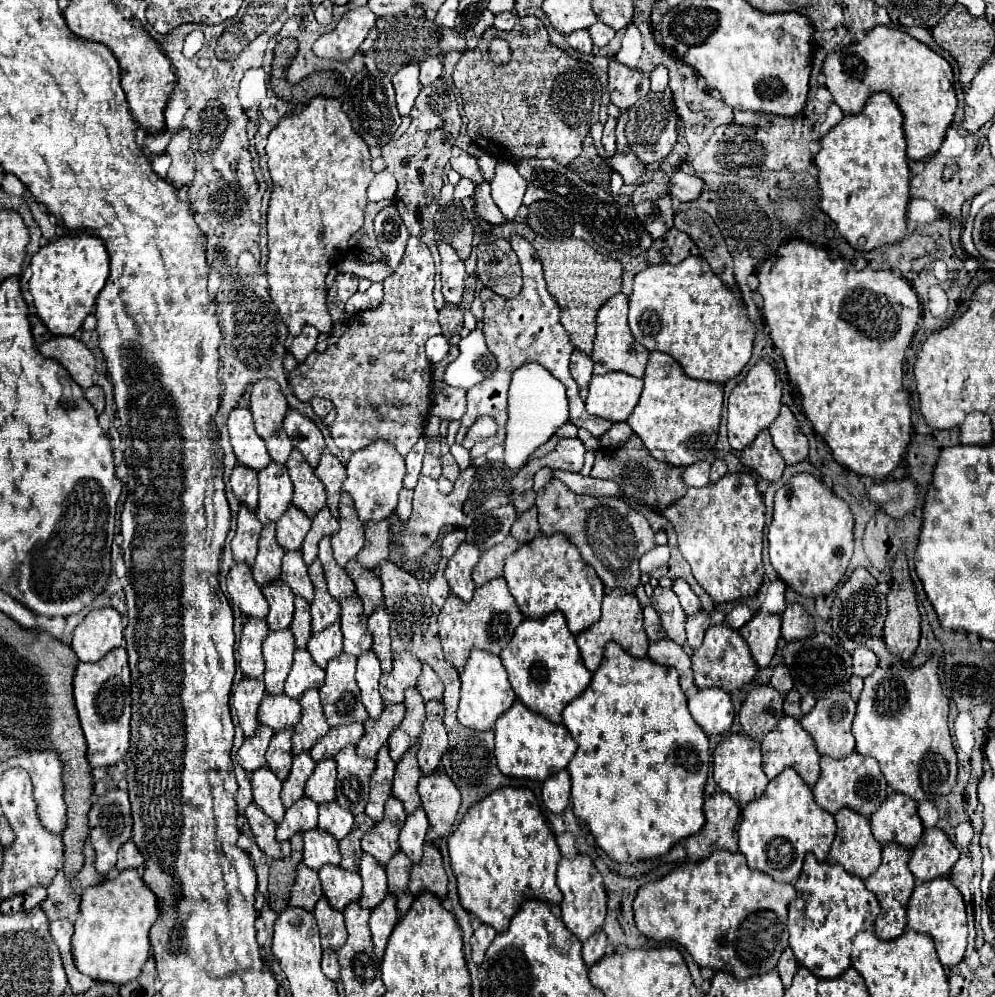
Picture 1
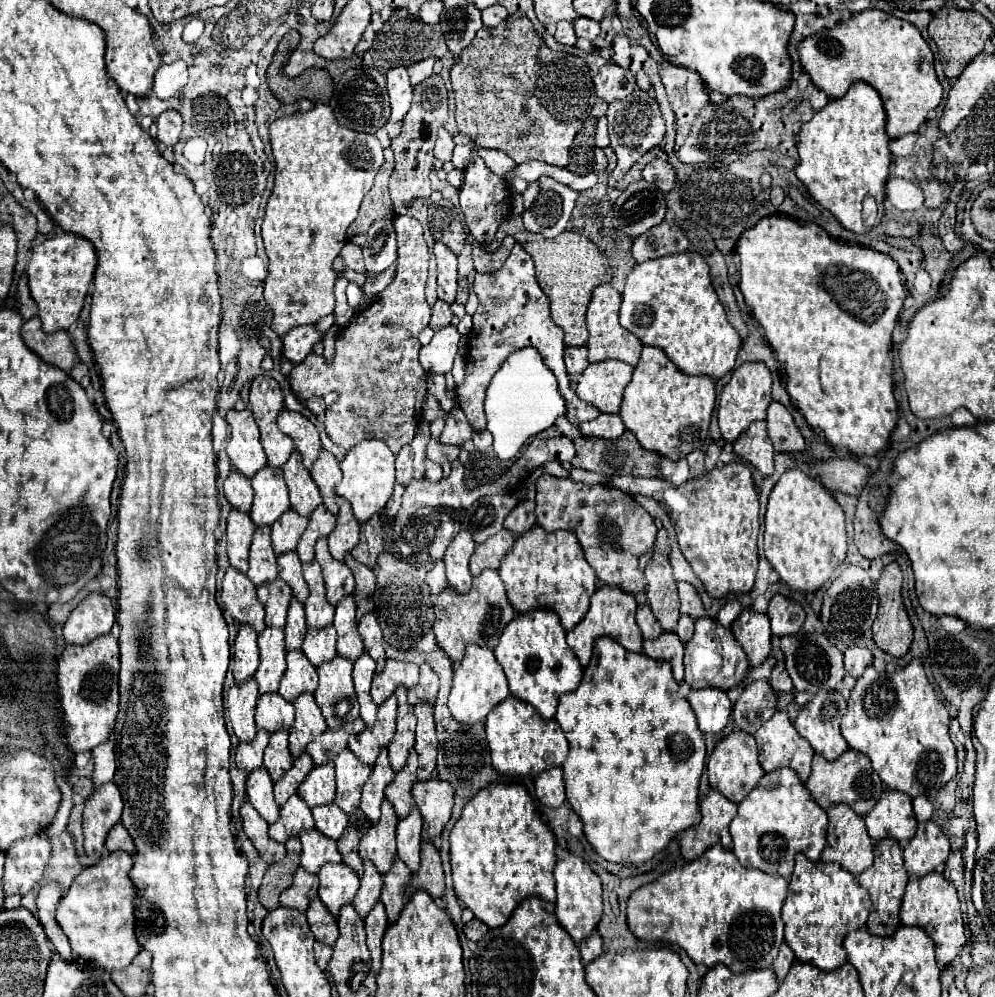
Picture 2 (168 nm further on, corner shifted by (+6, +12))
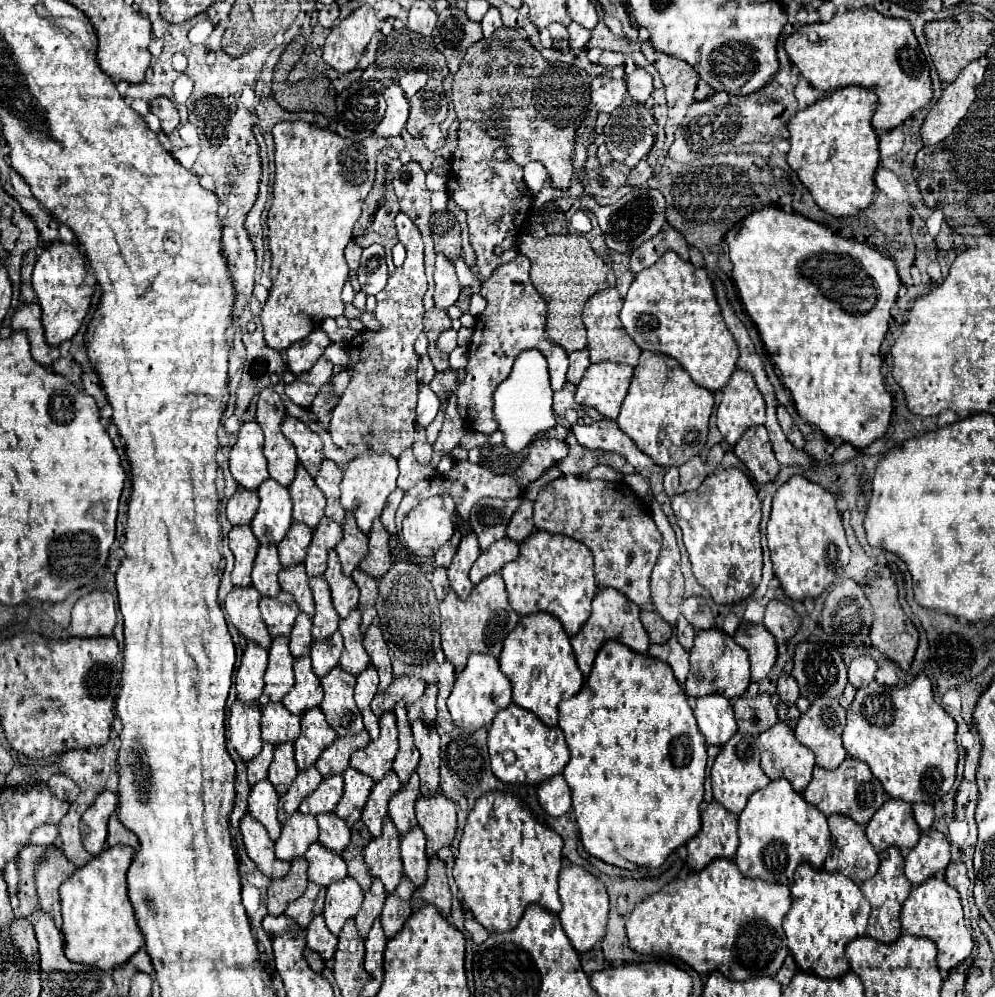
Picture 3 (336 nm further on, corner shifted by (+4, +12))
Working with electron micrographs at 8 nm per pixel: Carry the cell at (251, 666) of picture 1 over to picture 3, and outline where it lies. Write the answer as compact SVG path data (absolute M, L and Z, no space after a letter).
M249 643L241 665L235 673L235 687L237 687L237 699L243 705L259 705L259 697L263 693L263 675L267 669L267 651L261 649L257 643Z

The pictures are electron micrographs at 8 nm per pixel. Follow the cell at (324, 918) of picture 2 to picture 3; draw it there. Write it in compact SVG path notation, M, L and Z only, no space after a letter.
M317 915L307 929L307 947L321 955L325 963L329 963L337 949L337 937L327 929L323 915Z

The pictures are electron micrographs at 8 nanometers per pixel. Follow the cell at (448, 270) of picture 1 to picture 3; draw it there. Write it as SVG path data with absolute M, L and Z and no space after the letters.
M437 255L437 265L435 265L435 307L447 309L455 305L459 299L461 285L455 275L453 263L445 255Z

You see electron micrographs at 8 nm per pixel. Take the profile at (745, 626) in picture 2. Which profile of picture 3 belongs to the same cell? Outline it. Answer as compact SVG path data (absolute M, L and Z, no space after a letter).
M743 621L733 639L747 651L751 661L751 681L763 681L777 661L777 643L763 625Z

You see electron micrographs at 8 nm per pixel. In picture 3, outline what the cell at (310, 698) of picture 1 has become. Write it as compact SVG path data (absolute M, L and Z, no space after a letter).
M309 709L301 715L301 735L295 741L295 763L299 771L305 771L309 765L315 765L325 747L337 739L337 733L325 721L323 711Z

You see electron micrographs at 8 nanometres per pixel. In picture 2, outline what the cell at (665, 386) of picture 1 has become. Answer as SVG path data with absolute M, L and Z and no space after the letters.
M643 347L639 365L625 389L619 415L645 449L677 461L705 443L715 397L713 379L705 375L685 375L659 347Z

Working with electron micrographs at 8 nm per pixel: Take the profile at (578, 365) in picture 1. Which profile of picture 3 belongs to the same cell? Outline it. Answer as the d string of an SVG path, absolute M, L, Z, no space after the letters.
M583 349L583 351L575 351L575 353L569 353L569 371L567 371L567 381L577 385L585 373L585 369L589 367L589 351Z

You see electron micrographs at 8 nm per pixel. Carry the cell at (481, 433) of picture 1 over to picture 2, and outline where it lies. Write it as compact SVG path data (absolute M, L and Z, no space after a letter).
M453 408L449 419L445 421L445 429L441 433L441 443L447 445L461 445L463 441L470 440L473 436L473 428L467 421L460 408Z

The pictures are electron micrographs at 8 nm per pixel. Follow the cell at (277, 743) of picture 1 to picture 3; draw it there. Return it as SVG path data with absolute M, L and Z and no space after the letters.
M283 743L275 747L275 757L273 763L269 767L269 781L273 783L275 791L279 795L283 795L289 785L293 783L293 779L297 777L297 765L293 759L293 743Z

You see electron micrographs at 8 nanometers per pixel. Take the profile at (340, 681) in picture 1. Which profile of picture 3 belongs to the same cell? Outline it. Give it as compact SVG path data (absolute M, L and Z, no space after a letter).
M333 667L321 679L325 697L321 703L321 711L327 717L327 723L335 729L339 737L355 735L363 729L361 713L353 701L355 677L345 673L341 667Z

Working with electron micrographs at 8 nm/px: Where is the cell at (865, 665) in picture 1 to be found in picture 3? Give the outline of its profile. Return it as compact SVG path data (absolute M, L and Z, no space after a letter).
M855 657L849 665L849 683L857 689L869 685L875 679L877 663L871 657Z

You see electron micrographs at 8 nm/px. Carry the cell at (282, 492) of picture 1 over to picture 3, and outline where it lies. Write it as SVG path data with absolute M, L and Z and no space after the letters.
M267 479L257 491L261 505L251 523L251 529L259 543L277 545L289 531L291 519L291 497L287 487L279 485L275 479Z

